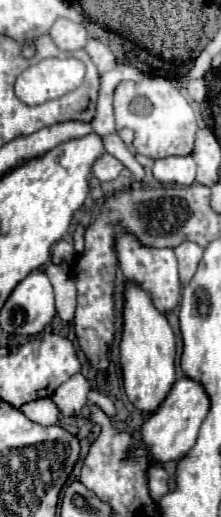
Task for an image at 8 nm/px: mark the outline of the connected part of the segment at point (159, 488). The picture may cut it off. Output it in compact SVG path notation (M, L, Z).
M152 465L148 471L148 487L150 495L154 501L162 499L170 489L168 489L168 473L160 465Z

